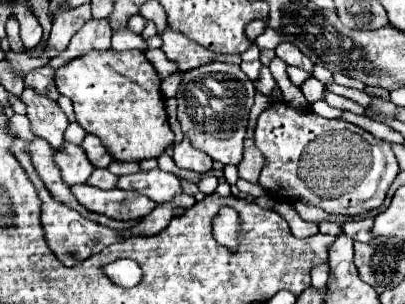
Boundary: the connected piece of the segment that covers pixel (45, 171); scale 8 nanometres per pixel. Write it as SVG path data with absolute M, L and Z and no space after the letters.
M35 139L29 143L29 153L31 153L31 159L33 159L33 165L39 173L39 177L43 179L45 187L51 191L51 195L65 203L67 207L73 207L75 211L79 211L83 217L87 219L93 219L97 223L103 223L107 227L113 227L113 229L129 229L133 225L139 223L139 219L133 219L133 221L117 221L117 219L111 219L111 217L105 217L101 213L93 213L93 211L87 211L77 199L75 195L71 195L71 189L67 187L67 183L63 183L61 175L59 175L59 167L55 163L55 149L51 145L47 145L43 139Z

